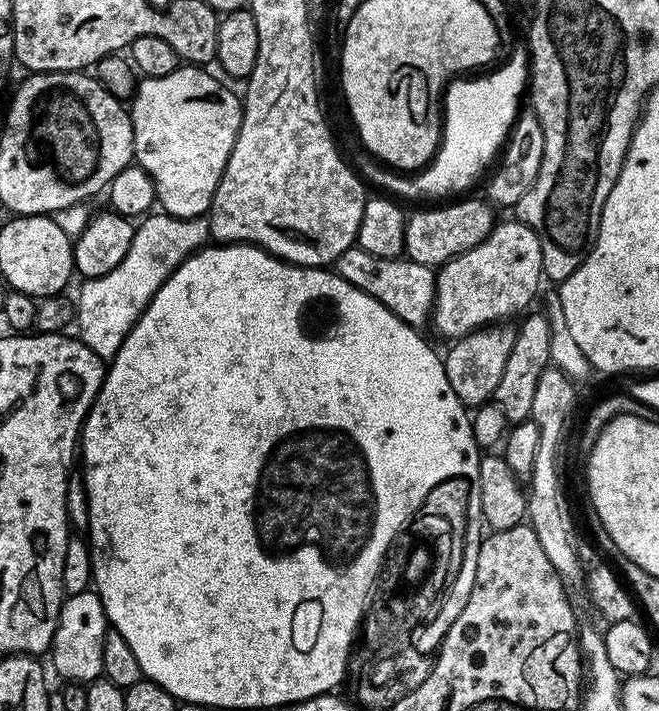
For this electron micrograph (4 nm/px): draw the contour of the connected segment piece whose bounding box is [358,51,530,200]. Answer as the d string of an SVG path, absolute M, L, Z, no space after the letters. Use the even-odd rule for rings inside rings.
M514 53L505 68L481 80L464 80L468 78L458 78L460 75L458 69L452 68L452 72L440 80L440 92L436 92L436 144L432 144L432 152L428 152L420 164L392 164L392 160L380 156L368 140L358 140L358 172L365 181L373 180L378 187L385 188L380 190L397 197L424 200L427 196L448 196L470 187L476 175L497 159L516 122L521 107L520 95L526 92L526 81L530 76L529 53Z

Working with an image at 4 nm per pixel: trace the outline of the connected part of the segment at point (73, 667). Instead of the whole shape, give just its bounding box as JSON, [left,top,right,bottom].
[50,591,109,685]

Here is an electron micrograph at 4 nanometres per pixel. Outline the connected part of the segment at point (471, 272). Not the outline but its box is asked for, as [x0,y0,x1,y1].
[430,218,543,338]

